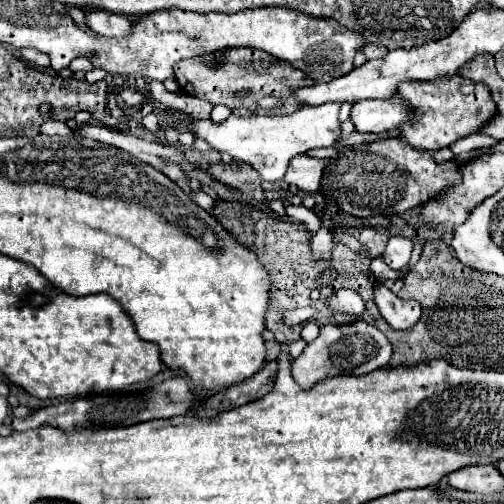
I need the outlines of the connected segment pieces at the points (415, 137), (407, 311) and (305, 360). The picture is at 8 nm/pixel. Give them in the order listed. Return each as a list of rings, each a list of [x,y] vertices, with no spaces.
[[[462,75],[438,77],[434,81],[400,83],[398,95],[414,107],[414,125],[402,129],[402,137],[414,149],[438,151],[454,141],[478,133],[498,113],[490,89],[484,83],[474,83]]]
[[[382,281],[374,287],[374,303],[394,329],[410,329],[420,319],[420,303],[396,297]]]
[[[354,321],[348,325],[322,325],[320,335],[308,343],[298,359],[292,361],[292,377],[302,389],[310,389],[318,381],[334,375],[364,375],[374,369],[386,367],[392,355],[392,347],[382,331],[376,327]]]

